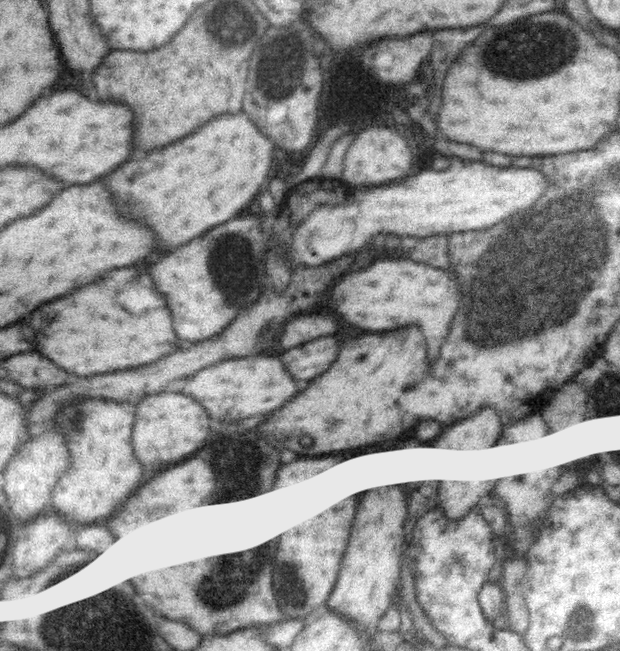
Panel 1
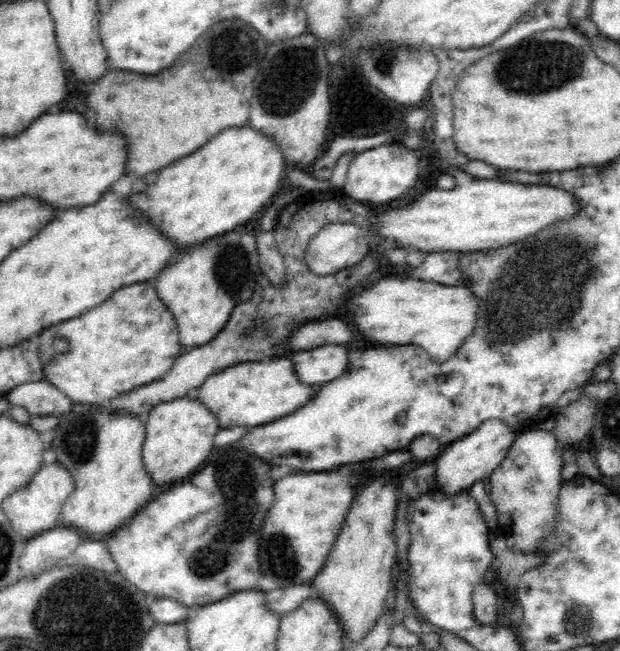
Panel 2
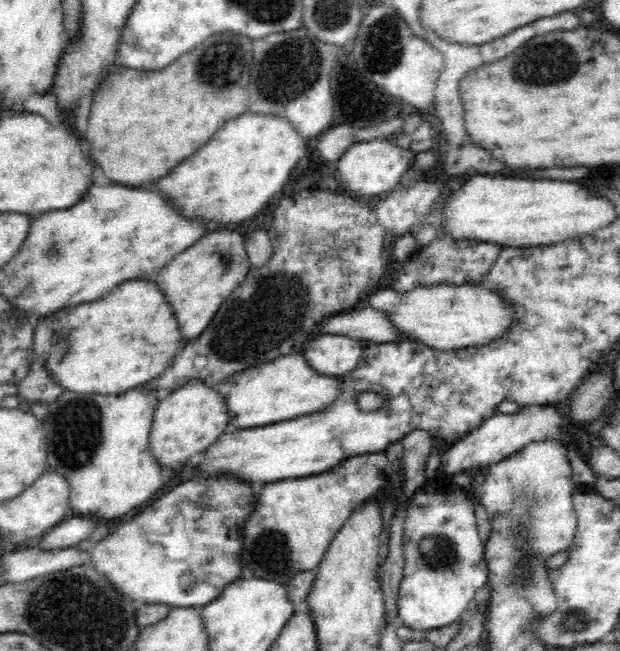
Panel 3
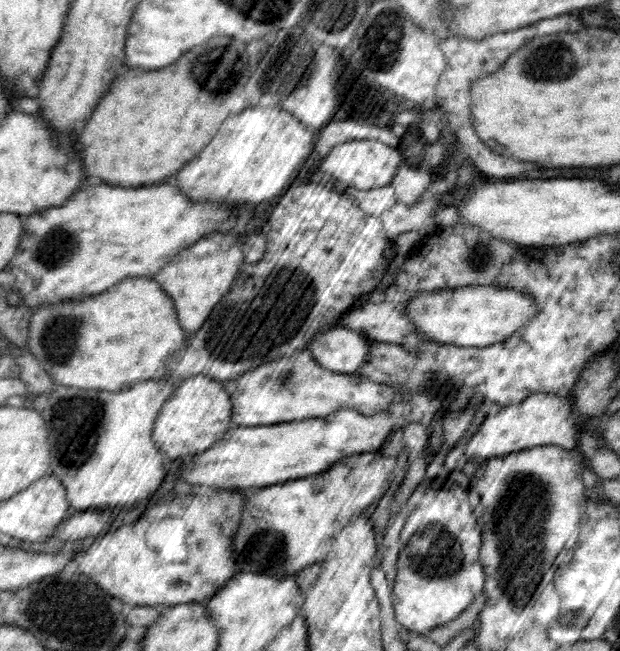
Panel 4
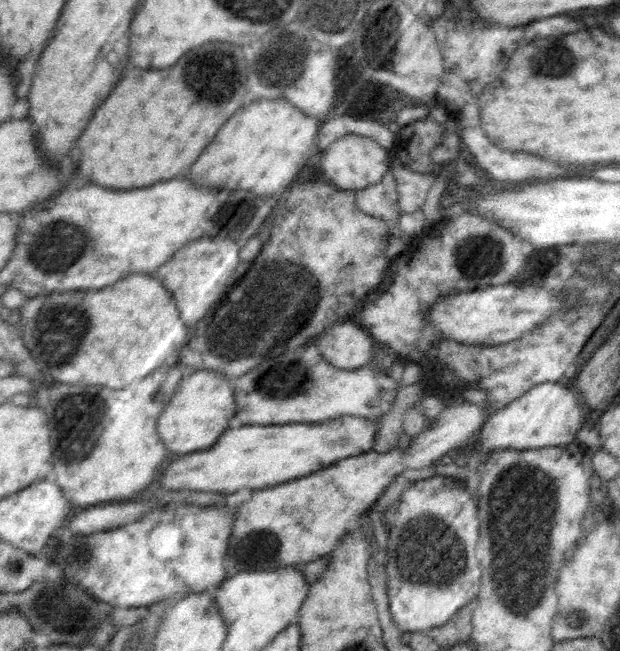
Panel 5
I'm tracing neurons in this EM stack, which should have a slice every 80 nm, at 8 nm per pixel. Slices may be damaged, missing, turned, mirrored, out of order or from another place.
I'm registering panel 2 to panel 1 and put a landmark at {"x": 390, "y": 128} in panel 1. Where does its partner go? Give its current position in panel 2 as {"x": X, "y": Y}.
{"x": 396, "y": 149}

